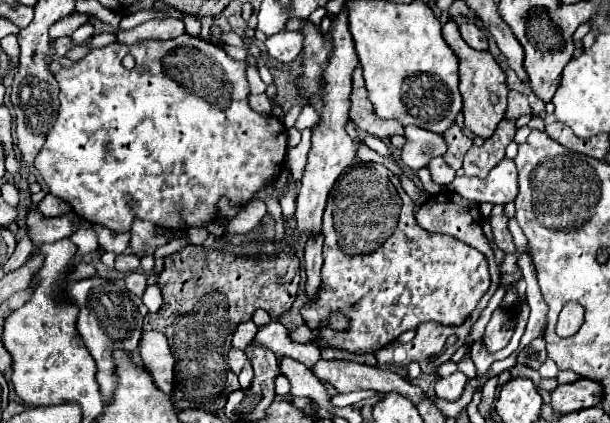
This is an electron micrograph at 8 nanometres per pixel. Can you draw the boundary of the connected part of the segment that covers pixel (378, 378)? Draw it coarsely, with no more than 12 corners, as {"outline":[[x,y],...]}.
{"outline":[[318,360],[314,376],[338,392],[398,392],[422,390],[400,374],[354,362]]}

